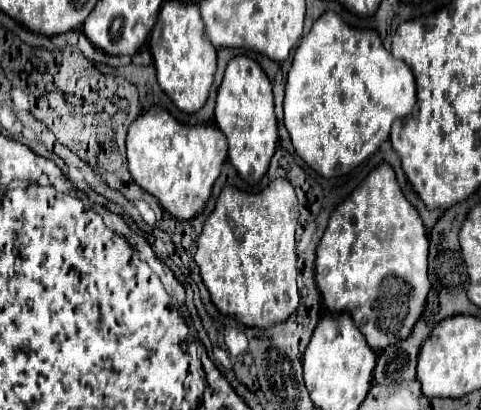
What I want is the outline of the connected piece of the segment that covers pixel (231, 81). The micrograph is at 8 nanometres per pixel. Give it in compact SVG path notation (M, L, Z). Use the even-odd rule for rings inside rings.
M236 56L228 62L224 80L218 88L214 120L228 140L228 158L238 170L240 178L250 184L258 184L260 178L266 174L278 146L272 86L258 62L248 56Z

